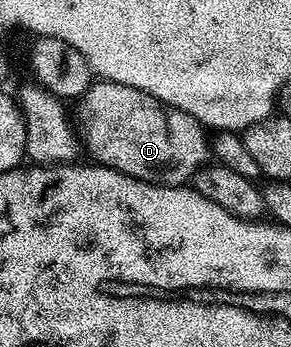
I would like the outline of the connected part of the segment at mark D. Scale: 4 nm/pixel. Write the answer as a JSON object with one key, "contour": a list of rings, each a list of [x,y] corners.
{"contour":[[[98,79],[91,84],[90,90],[82,96],[77,105],[78,113],[82,116],[80,129],[85,144],[87,141],[94,152],[93,160],[132,179],[168,187],[189,186],[211,160],[208,139],[206,143],[208,133],[200,122],[192,120],[186,113],[177,114],[180,128],[186,129],[190,125],[190,141],[194,144],[194,149],[177,149],[174,146],[174,137],[170,134],[171,114],[167,106],[136,87]]]}

